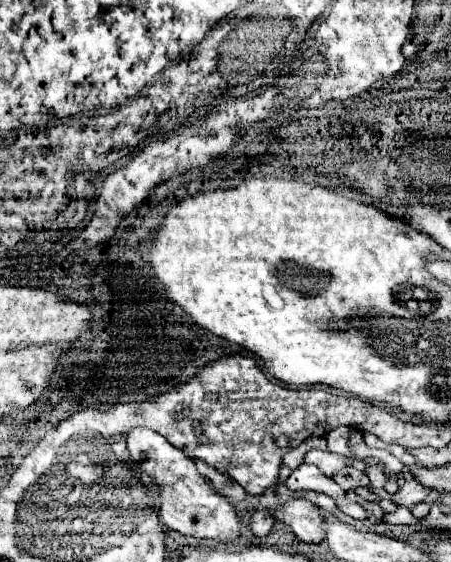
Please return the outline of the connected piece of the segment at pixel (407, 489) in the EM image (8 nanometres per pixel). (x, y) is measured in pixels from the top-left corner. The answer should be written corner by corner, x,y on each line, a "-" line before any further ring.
403,467
403,485
399,487
399,491
393,495
393,503
395,505
403,505
403,507
413,507
419,501
425,501
431,495
431,489
421,485
419,481
415,481
415,477
409,473
409,467

